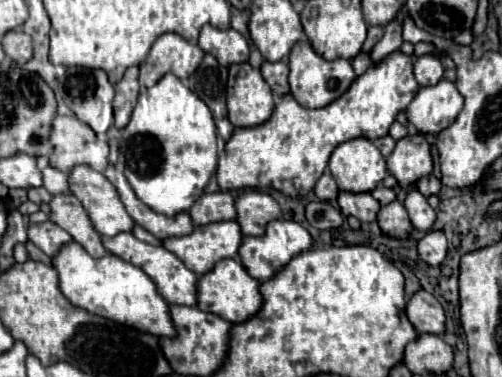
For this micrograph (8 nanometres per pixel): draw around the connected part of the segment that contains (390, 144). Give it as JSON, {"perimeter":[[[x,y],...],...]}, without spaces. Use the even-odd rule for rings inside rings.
{"perimeter":[[[382,136],[382,138],[376,138],[376,140],[374,140],[374,144],[376,144],[376,148],[382,152],[382,156],[384,156],[384,158],[388,158],[388,156],[392,154],[394,146],[396,146],[396,140],[392,140],[390,136]]]}

